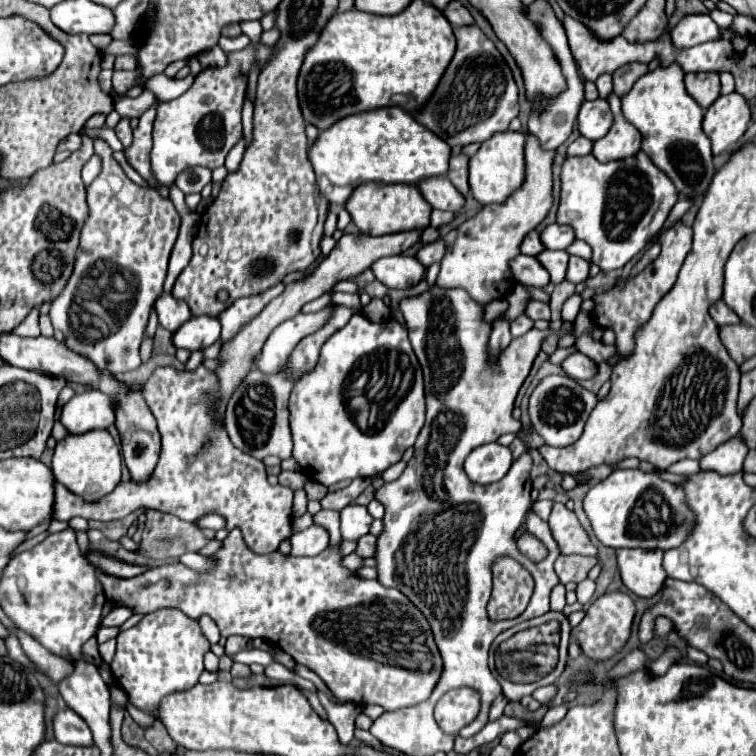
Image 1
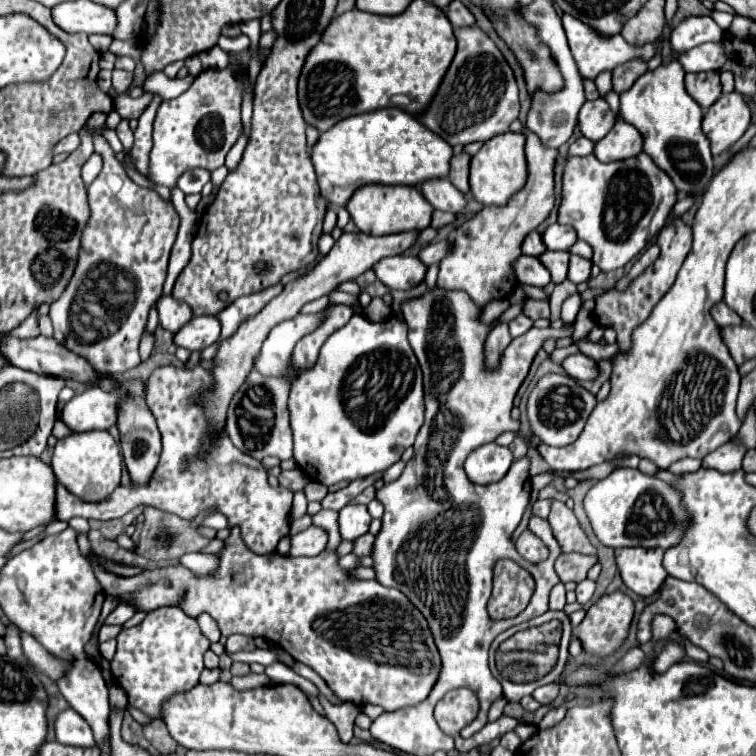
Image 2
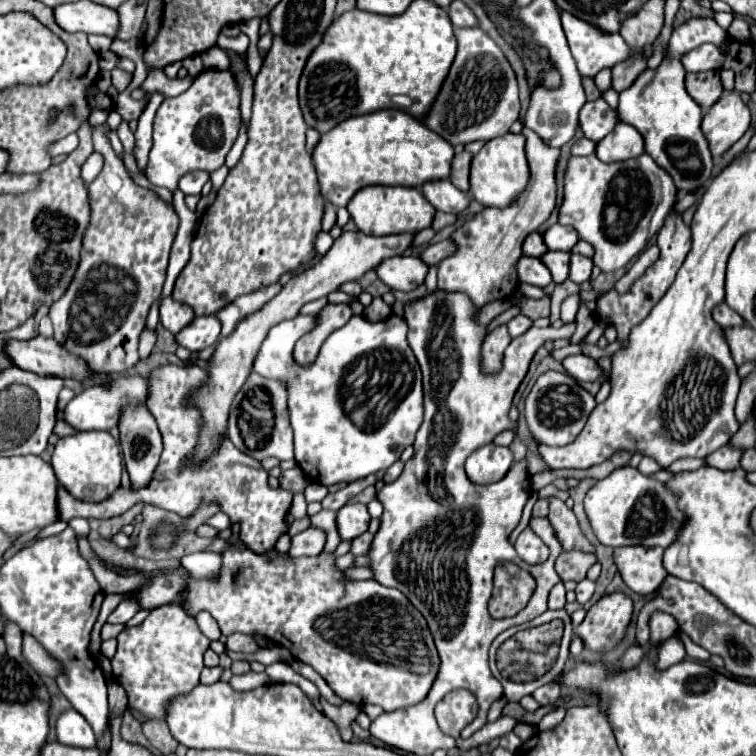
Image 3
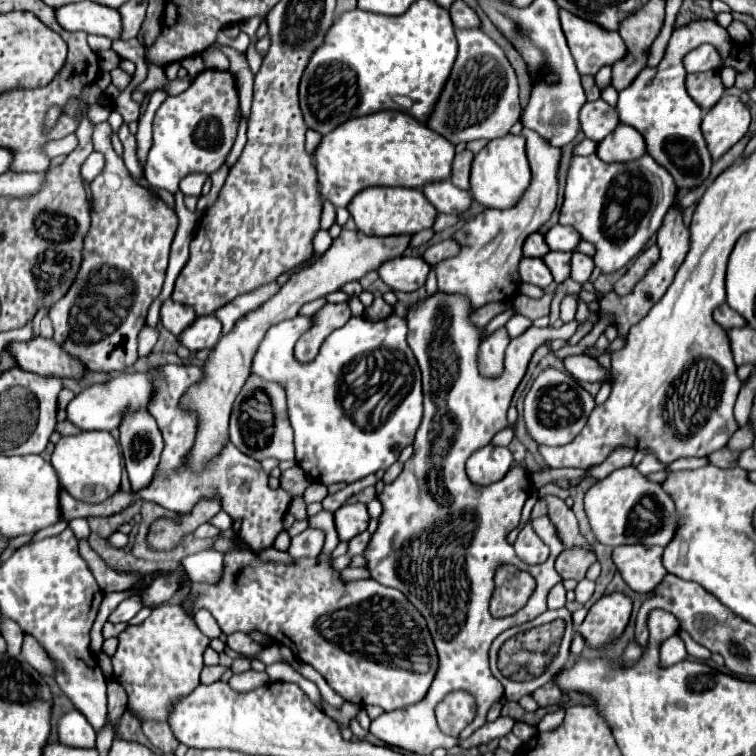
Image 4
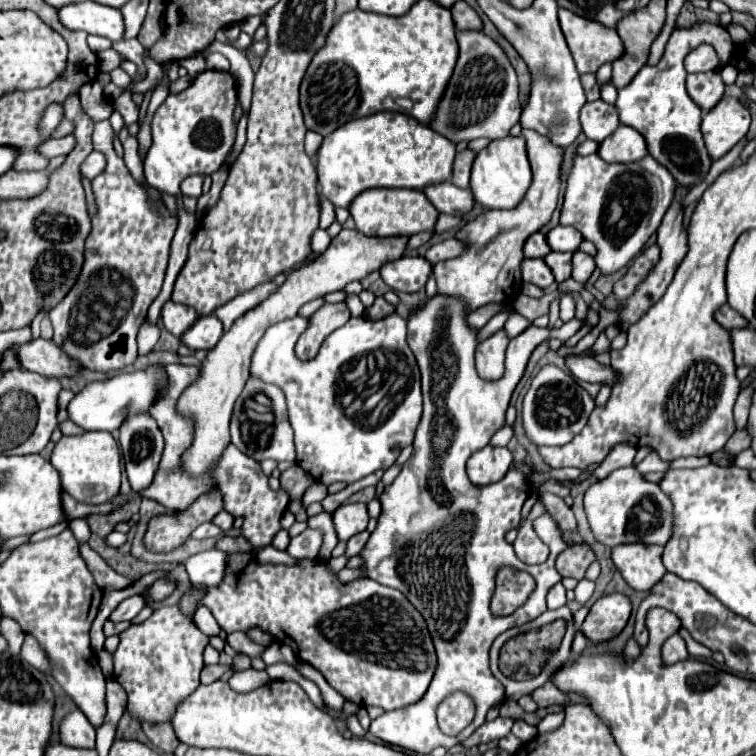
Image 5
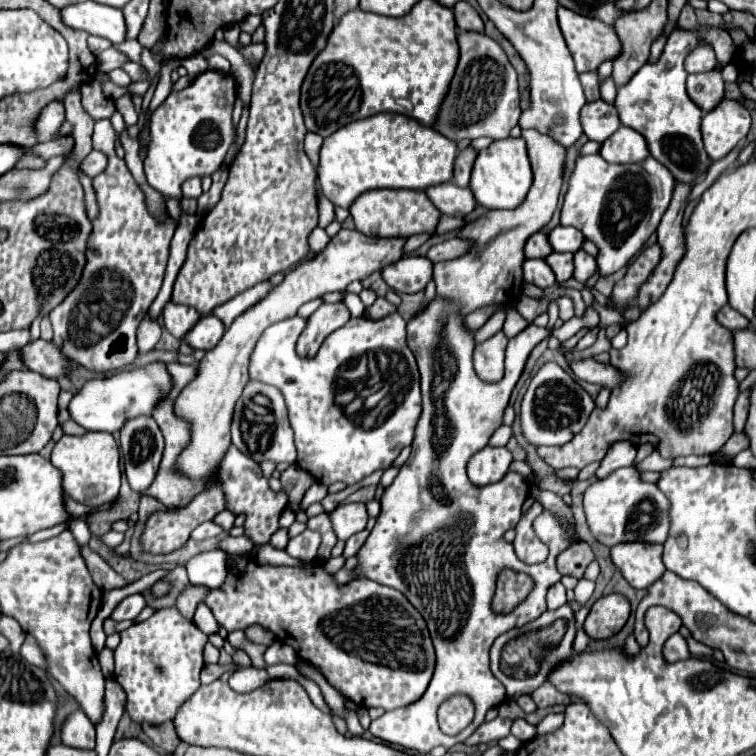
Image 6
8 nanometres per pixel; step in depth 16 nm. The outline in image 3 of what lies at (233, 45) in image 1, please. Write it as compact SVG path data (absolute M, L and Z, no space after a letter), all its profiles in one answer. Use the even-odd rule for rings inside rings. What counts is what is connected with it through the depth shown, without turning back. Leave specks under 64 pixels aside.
M220 32L218 35L217 44L222 49L231 49L236 52L243 53L248 49L250 40L244 33L239 34L236 38L230 38Z

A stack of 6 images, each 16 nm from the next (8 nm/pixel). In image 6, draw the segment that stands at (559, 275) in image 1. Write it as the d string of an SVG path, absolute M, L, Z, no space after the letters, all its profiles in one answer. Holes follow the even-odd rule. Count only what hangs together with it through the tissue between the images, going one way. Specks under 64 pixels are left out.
M552 252L548 258L546 258L548 266L554 270L556 274L556 280L558 284L566 282L572 278L572 254L560 254L560 252Z

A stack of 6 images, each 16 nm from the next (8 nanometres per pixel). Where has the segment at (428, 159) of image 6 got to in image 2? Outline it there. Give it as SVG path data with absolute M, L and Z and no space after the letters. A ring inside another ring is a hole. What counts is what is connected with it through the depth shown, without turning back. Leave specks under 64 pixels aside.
M382 108L350 116L320 134L310 158L322 196L334 206L346 206L352 194L366 184L420 186L432 178L446 178L450 172L452 146L424 128L412 114L400 108Z

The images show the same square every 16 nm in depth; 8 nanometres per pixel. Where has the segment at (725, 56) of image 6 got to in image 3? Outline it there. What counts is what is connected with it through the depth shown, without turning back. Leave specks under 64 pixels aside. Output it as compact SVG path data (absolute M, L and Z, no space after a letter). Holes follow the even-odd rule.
M694 18L674 28L674 34L668 42L668 52L658 70L646 68L630 88L620 92L618 100L620 120L634 126L644 136L646 154L650 154L656 164L674 178L676 188L684 192L706 186L712 172L712 156L708 152L708 142L700 130L702 110L684 88L686 70L682 66L682 56L704 42L716 44L724 54L728 54L728 32L720 28L712 18Z

